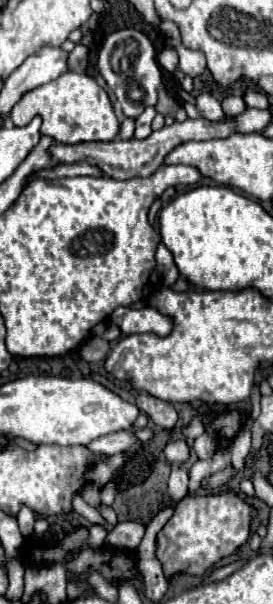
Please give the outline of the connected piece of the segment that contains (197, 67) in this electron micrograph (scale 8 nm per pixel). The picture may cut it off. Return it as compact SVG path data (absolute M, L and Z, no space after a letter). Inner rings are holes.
M182 45L176 51L178 51L178 57L180 57L178 69L182 69L190 77L198 77L198 75L204 73L204 69L206 69L206 57L204 57L202 51L184 49Z

